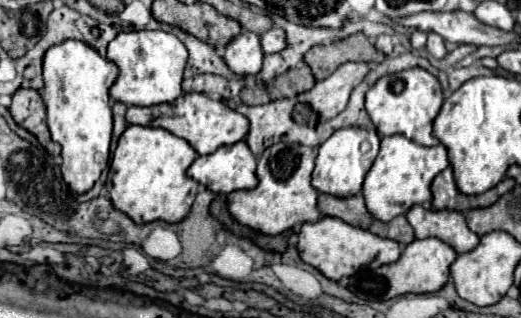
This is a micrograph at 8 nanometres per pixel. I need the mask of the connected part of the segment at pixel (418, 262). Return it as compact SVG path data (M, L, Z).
M437 237L415 239L405 247L405 251L395 263L381 265L377 269L361 269L357 275L351 277L349 287L357 297L363 297L365 301L387 301L405 293L437 293L447 283L449 265L455 259L455 249L451 249Z

